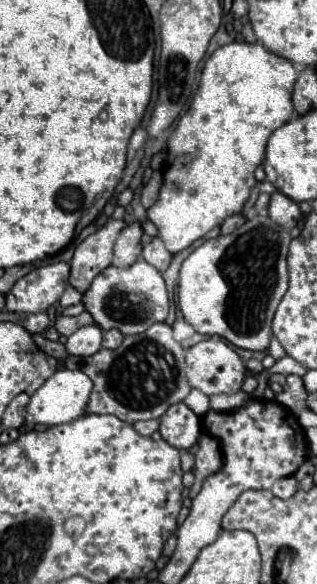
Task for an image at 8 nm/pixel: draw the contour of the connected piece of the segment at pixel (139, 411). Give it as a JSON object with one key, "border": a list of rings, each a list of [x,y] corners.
{"border":[[[154,323],[140,335],[124,337],[118,349],[100,349],[90,357],[68,355],[64,359],[64,365],[68,369],[80,369],[92,379],[94,389],[90,395],[90,403],[86,407],[88,413],[110,413],[126,423],[136,423],[142,419],[160,419],[170,405],[184,401],[184,397],[190,393],[190,385],[184,373],[184,353],[186,351],[182,349],[182,345],[172,337],[172,327],[166,323]]]}

